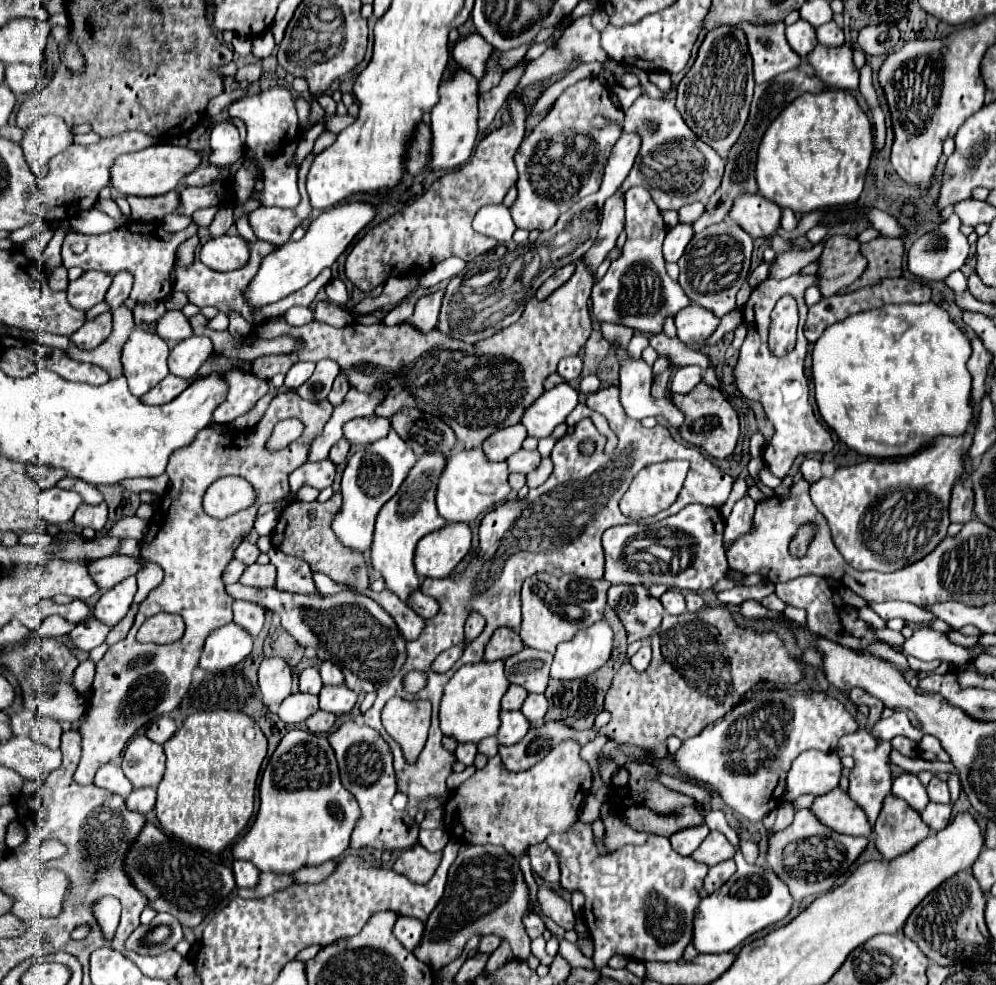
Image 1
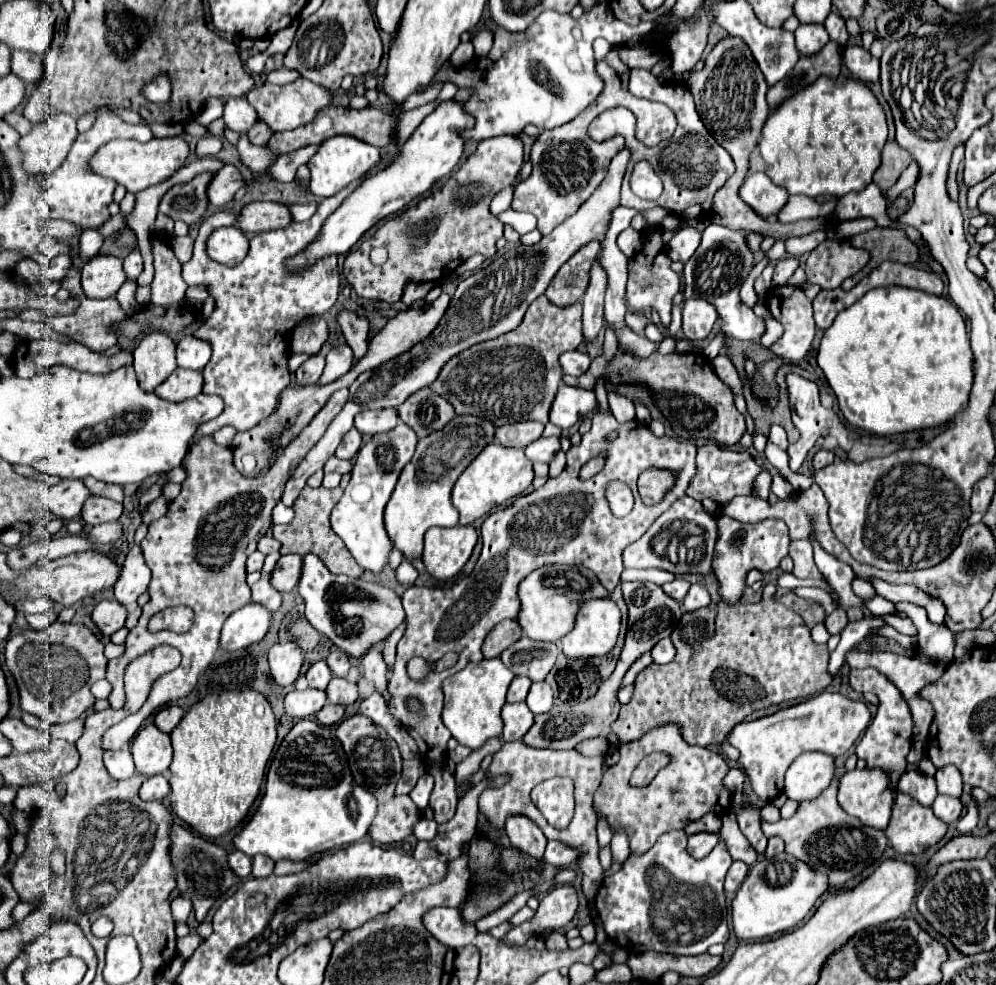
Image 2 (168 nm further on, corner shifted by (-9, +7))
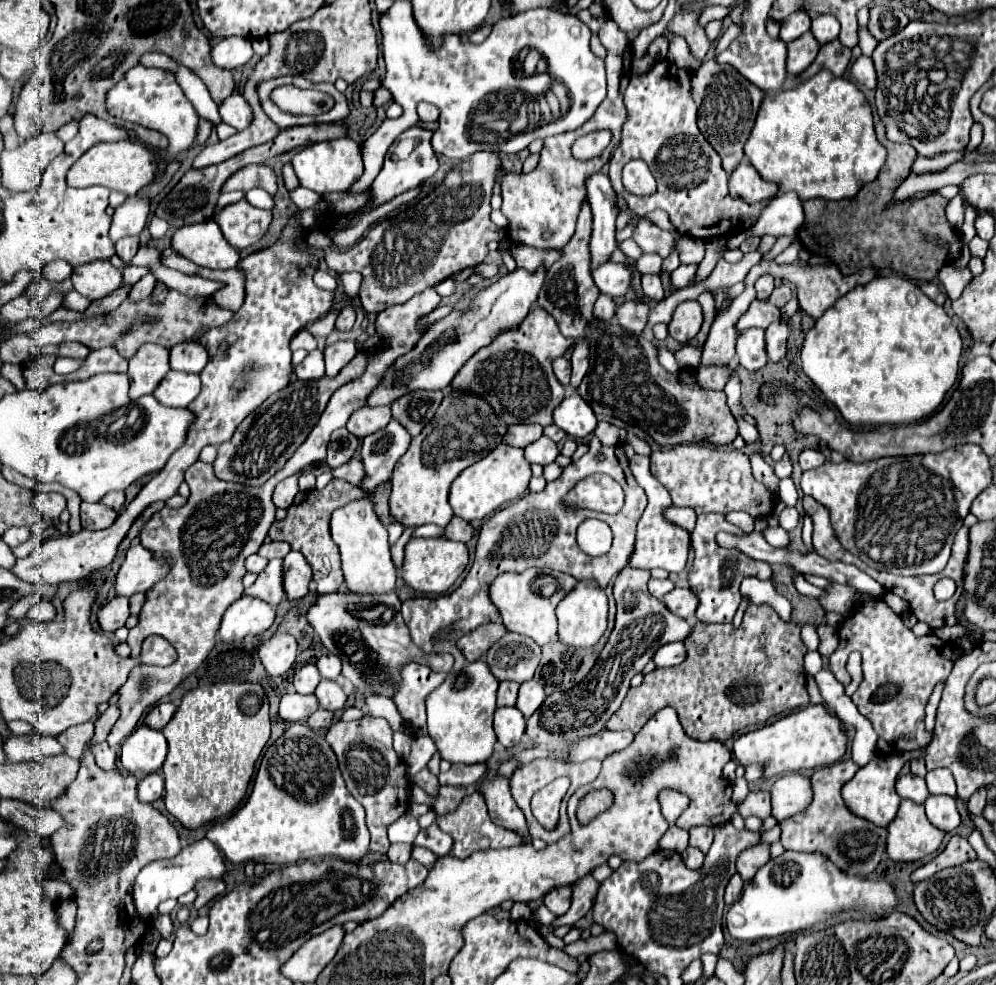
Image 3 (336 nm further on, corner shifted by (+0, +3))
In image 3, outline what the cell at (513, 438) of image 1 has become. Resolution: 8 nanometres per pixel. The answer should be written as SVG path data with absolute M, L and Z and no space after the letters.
M511 425L507 437L503 437L503 443L513 447L527 447L529 443L537 441L541 435L543 435L541 425Z

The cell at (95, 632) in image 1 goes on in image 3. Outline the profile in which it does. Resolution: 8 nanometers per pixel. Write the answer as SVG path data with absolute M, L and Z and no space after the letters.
M113 597L105 607L99 609L99 625L105 633L113 633L125 625L129 617L129 599L127 597Z

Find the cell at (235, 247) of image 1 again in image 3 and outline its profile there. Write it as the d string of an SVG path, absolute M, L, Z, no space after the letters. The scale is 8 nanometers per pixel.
M213 219L199 225L179 227L171 235L171 247L175 253L207 269L231 269L241 259L239 251L225 241Z

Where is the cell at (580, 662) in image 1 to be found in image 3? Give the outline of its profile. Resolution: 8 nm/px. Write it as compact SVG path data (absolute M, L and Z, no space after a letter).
M577 581L577 585L557 605L559 639L571 647L593 647L607 629L607 595L595 581Z

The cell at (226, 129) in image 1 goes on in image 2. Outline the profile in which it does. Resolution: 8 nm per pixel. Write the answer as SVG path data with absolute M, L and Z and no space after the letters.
M244 97L230 99L224 107L222 119L224 119L226 129L236 131L236 133L248 133L254 127L254 123L258 121L256 111L252 109L252 105L248 105L248 101Z

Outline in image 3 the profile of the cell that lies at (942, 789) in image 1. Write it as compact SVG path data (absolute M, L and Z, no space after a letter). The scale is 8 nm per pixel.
M933 769L933 771L927 773L925 781L927 781L929 793L957 797L957 793L955 793L955 779L951 777L949 769Z

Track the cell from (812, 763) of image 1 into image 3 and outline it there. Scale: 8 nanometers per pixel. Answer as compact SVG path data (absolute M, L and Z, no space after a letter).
M787 773L771 787L771 817L783 821L811 803L809 777L799 773Z

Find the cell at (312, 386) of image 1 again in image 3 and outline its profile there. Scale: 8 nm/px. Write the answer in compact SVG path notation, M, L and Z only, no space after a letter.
M337 341L325 347L327 375L335 377L355 355L357 355L357 345L353 341Z

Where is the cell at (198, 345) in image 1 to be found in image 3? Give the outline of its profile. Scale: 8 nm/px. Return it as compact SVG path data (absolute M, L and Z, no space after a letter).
M199 341L179 343L171 349L171 369L187 371L187 373L201 373L207 365L209 355L207 349Z

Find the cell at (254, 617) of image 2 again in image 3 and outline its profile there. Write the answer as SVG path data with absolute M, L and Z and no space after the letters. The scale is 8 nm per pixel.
M243 595L235 603L229 605L225 617L219 627L219 637L223 641L241 641L245 635L261 635L275 621L275 607L251 597Z

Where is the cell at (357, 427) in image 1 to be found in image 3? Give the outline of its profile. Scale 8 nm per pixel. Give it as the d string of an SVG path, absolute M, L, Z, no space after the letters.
M365 405L349 417L347 429L355 437L363 439L363 437L383 429L389 421L391 421L391 409L389 407L369 407L369 405Z

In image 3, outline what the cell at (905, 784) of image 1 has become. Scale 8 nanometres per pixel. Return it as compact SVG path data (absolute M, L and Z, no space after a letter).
M911 773L899 777L899 781L897 781L897 793L903 799L911 799L915 803L925 803L925 799L929 797L925 779L923 777L915 777Z

